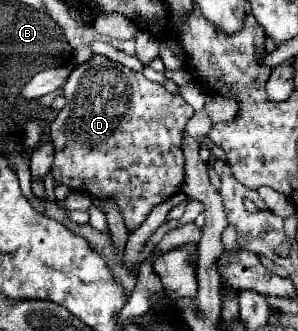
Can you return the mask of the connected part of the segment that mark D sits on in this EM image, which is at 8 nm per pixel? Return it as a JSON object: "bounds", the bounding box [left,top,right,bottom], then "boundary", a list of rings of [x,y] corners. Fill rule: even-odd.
{"bounds":[51,55,195,231],"boundary":[[[99,55],[71,73],[63,85],[63,95],[67,105],[51,125],[51,139],[55,143],[55,183],[67,185],[75,191],[85,191],[97,199],[115,197],[127,229],[135,231],[141,227],[149,211],[161,201],[173,197],[185,181],[181,133],[185,131],[189,117],[195,113],[193,107],[177,93],[169,93],[163,85],[149,81],[143,73],[135,73]]]}

